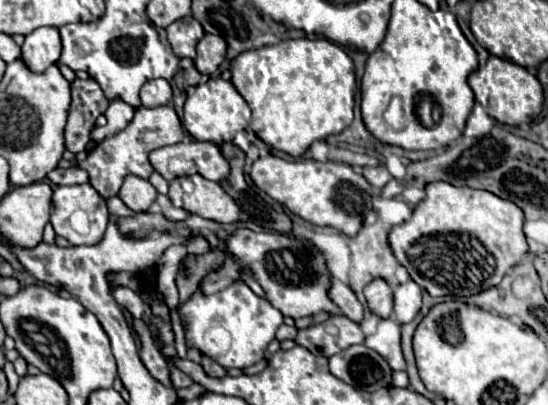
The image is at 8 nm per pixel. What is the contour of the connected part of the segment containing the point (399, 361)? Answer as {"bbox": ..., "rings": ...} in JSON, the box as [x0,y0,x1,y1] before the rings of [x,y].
{"bbox":[365,319,405,371],"rings":[[[381,319],[377,325],[377,333],[369,335],[365,339],[365,345],[369,349],[375,349],[393,371],[403,371],[405,369],[405,359],[401,353],[401,333],[399,333],[399,323],[391,319]]]}

